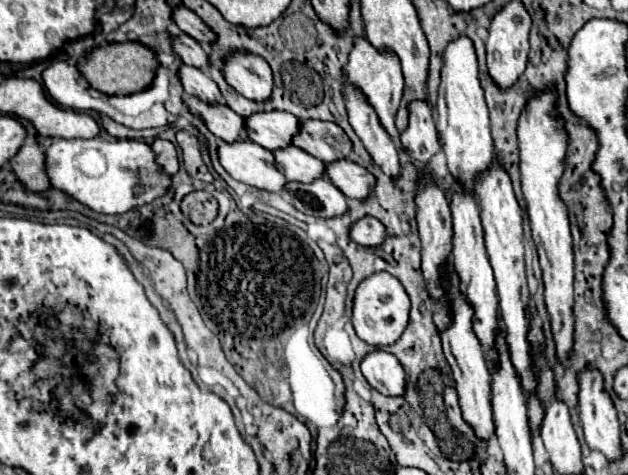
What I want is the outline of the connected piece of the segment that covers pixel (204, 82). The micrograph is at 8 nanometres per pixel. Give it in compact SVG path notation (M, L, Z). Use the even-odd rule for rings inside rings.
M184 64L180 68L180 78L182 78L182 86L186 94L204 98L204 102L222 102L220 88L216 86L216 82L212 82L210 74L206 74L204 70Z

